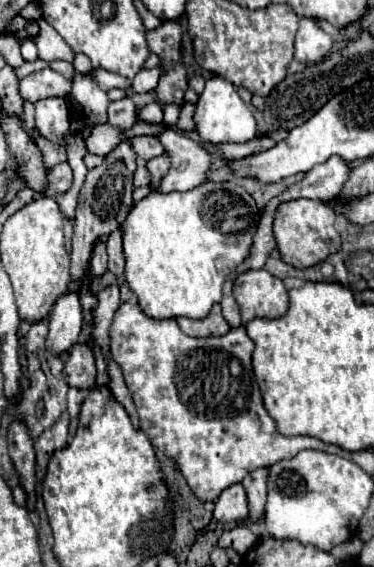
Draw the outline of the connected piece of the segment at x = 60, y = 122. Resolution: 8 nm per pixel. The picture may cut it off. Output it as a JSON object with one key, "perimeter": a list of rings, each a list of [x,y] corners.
{"perimeter":[[[47,98],[35,104],[35,124],[39,134],[45,140],[67,144],[71,130],[69,130],[69,110],[63,98]]]}

